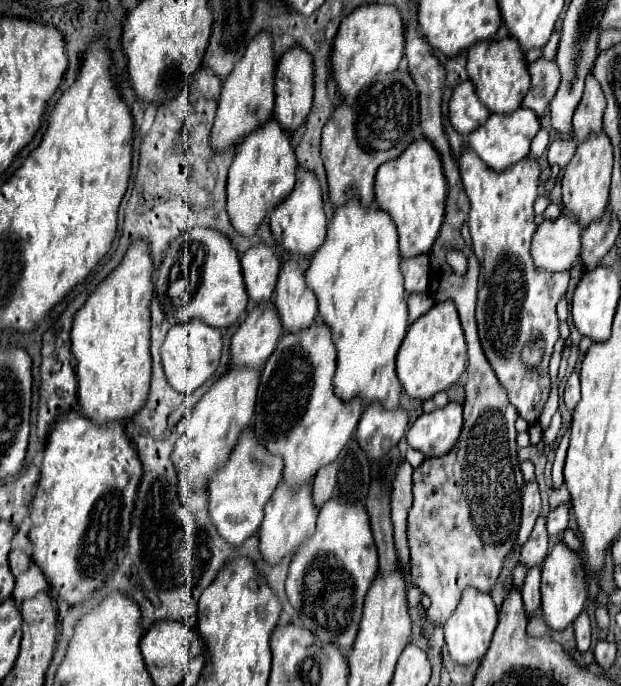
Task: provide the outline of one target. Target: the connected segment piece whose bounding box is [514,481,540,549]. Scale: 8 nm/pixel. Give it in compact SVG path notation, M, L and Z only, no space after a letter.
M530 481L522 487L522 523L520 523L520 531L518 531L518 539L514 549L520 549L526 539L530 537L530 531L538 519L540 513L540 493L538 493L538 483Z

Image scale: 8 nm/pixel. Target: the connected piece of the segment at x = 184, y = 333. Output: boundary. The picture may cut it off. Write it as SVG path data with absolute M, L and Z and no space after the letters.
M198 319L190 321L190 323L176 323L168 331L166 341L164 341L162 349L160 349L160 355L162 355L162 367L164 367L168 383L178 393L192 395L202 383L206 383L214 375L214 371L216 371L216 367L220 363L222 333L220 333L220 329L204 325Z

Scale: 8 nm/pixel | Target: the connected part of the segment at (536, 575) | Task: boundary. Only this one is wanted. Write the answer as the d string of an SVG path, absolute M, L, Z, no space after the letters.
M540 565L528 567L526 579L522 585L522 597L524 597L524 607L528 617L536 607L540 607Z

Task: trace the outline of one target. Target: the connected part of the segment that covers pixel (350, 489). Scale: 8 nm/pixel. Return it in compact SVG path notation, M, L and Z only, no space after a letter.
M348 443L338 459L324 469L314 479L314 505L320 509L326 501L336 499L342 503L362 503L370 491L370 461L366 453L360 451L356 443Z

